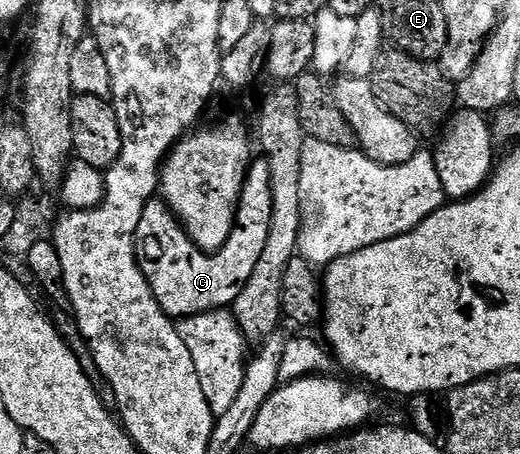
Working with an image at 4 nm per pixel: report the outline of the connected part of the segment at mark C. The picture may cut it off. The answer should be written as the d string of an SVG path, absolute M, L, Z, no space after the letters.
M258 159L246 171L246 181L242 185L242 193L238 197L236 212L232 217L232 228L224 244L218 248L217 253L207 255L202 251L189 253L186 245L191 244L189 235L182 228L177 217L170 212L165 200L152 199L144 207L140 215L140 223L136 227L134 236L134 258L138 260L140 271L146 276L148 287L166 316L171 319L189 319L198 317L201 313L213 313L233 306L234 297L239 287L248 279L264 251L264 218L268 213L268 177L270 165L264 159Z

